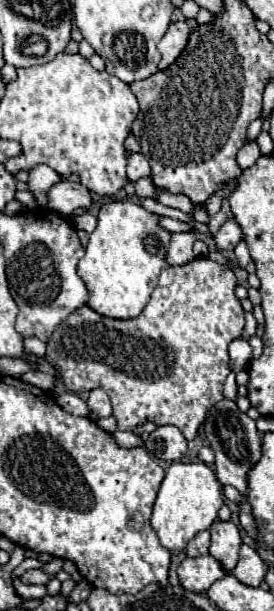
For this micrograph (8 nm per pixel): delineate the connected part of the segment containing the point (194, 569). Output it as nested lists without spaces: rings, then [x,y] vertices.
[[[197,556],[197,558],[185,558],[177,568],[181,586],[185,590],[193,592],[205,592],[215,580],[223,578],[227,572],[221,568],[221,564],[213,556]]]

